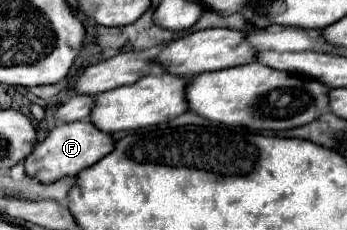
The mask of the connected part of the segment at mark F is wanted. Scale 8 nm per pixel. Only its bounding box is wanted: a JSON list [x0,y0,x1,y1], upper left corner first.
[25,121,115,183]

